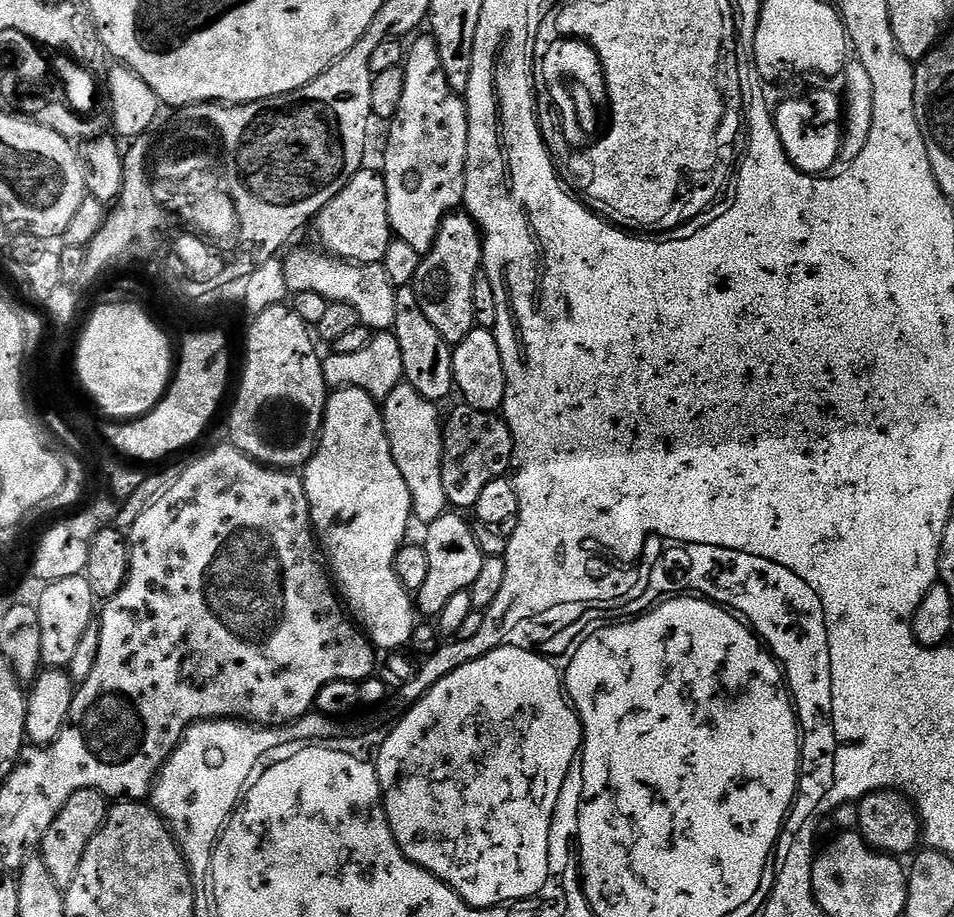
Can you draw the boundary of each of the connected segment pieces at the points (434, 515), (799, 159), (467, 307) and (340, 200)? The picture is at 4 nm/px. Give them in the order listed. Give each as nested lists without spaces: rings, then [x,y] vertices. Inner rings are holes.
[[[401,382],[382,401],[384,429],[402,478],[406,478],[406,490],[410,490],[412,514],[415,523],[427,526],[449,511],[446,489],[442,487],[442,446],[444,430],[442,415],[435,403],[427,400],[410,383]]]
[[[816,90],[800,98],[792,98],[775,109],[774,119],[779,137],[782,138],[784,152],[800,172],[822,170],[831,171],[834,162],[841,155],[842,102],[828,91]]]
[[[464,210],[451,212],[444,219],[434,238],[434,246],[419,257],[420,265],[416,268],[416,277],[410,280],[410,287],[416,292],[416,304],[422,306],[422,314],[430,318],[430,326],[442,334],[448,345],[460,344],[476,327],[474,282],[483,258],[482,233]]]
[[[365,166],[350,178],[350,182],[314,218],[314,229],[320,239],[319,247],[345,262],[357,266],[376,266],[394,244],[394,233],[390,226],[386,182],[383,171],[376,172]]]

